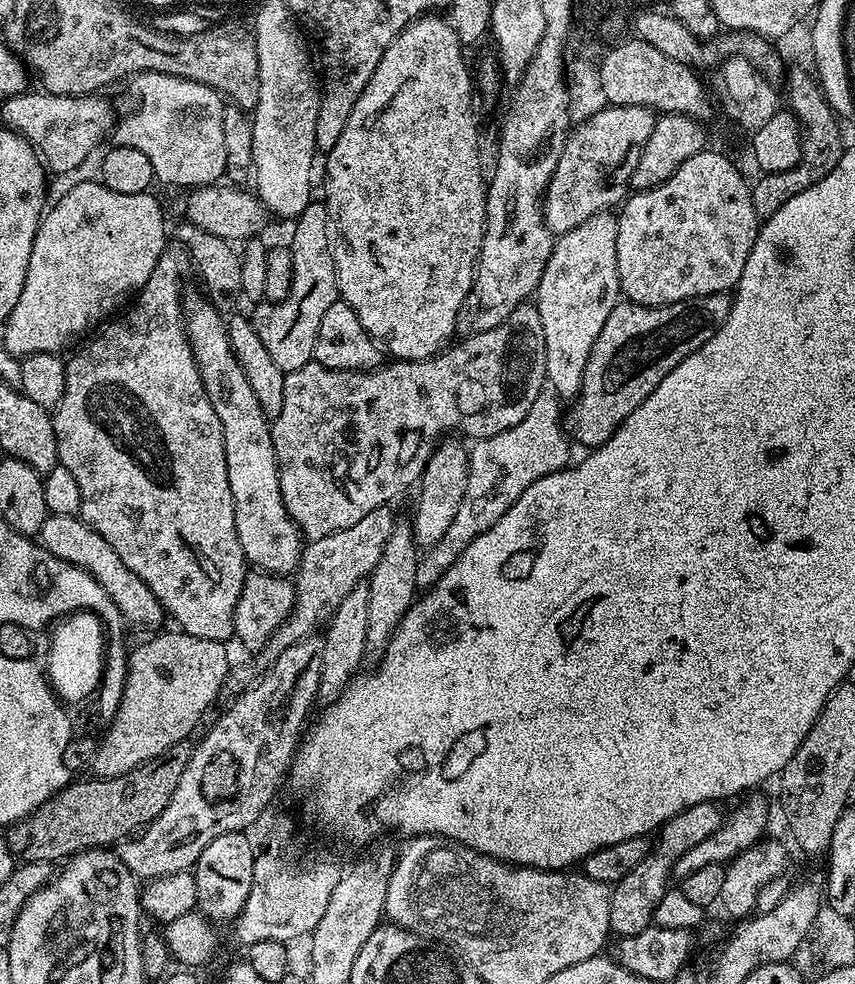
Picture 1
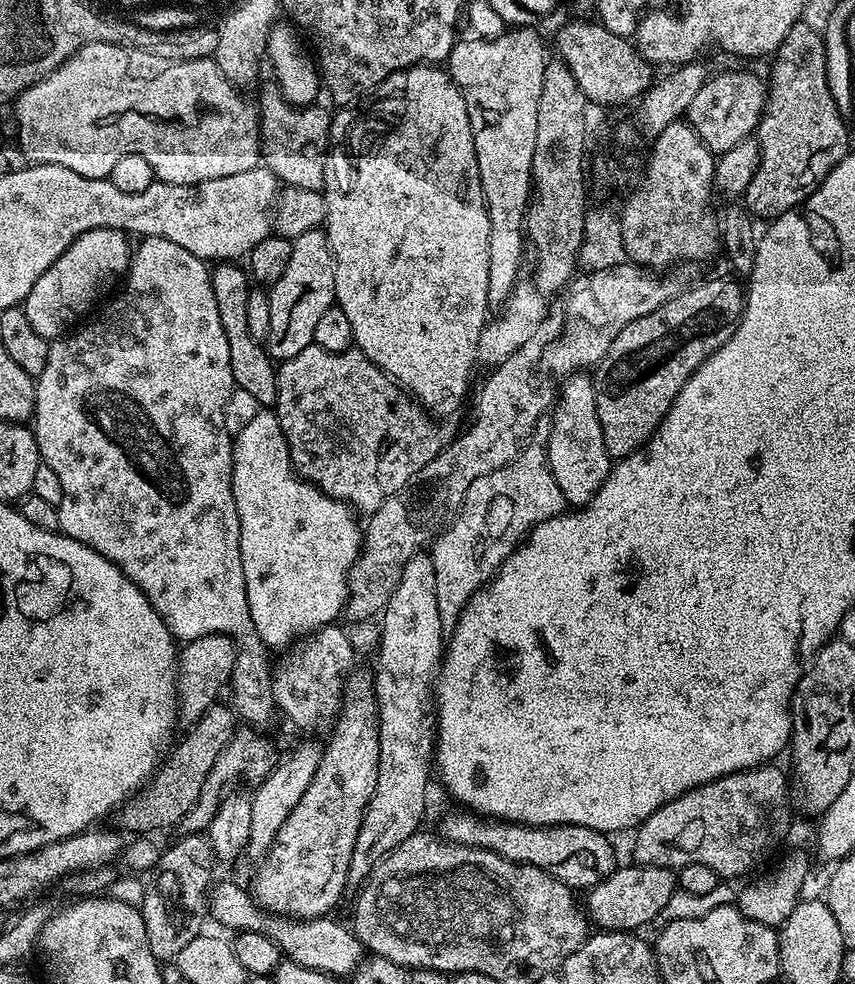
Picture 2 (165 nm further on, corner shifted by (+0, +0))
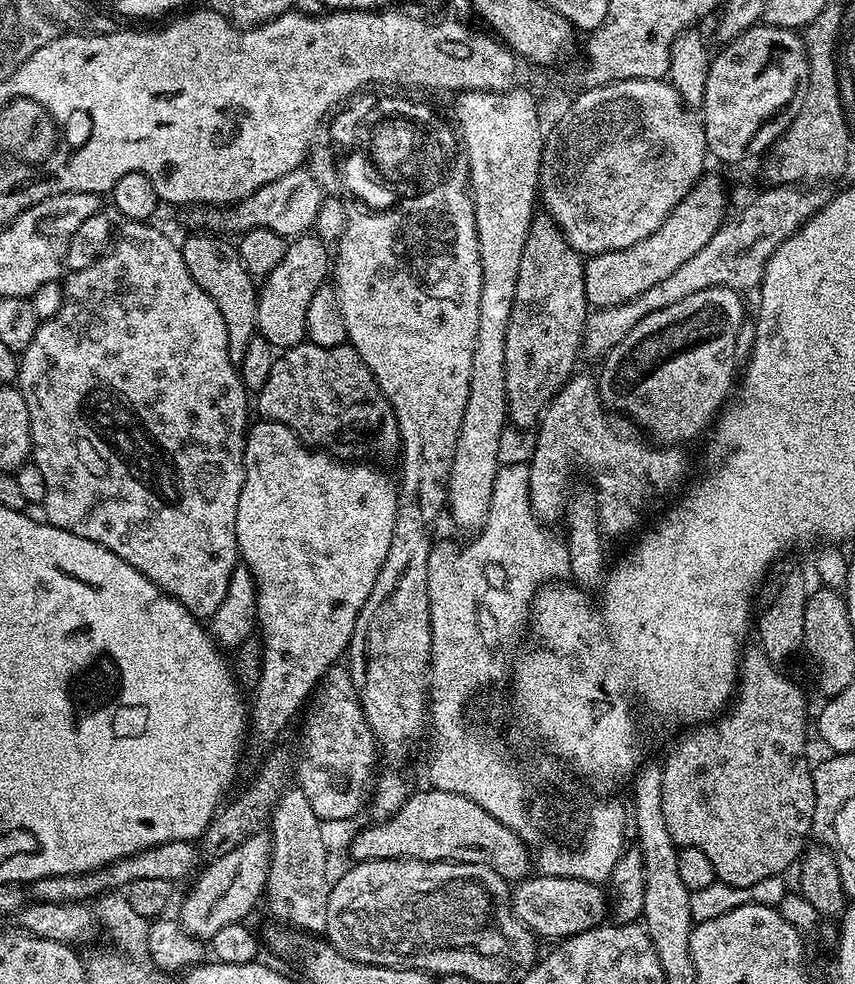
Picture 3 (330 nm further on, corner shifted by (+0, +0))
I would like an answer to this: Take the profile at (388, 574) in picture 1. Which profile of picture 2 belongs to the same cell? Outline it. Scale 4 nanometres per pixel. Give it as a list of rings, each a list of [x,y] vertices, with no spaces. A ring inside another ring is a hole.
[[[356,670],[349,675],[342,707],[335,717],[336,730],[323,747],[320,765],[306,790],[302,802],[290,810],[290,818],[282,824],[282,830],[274,838],[268,855],[259,861],[256,877],[250,883],[250,891],[256,903],[265,912],[283,916],[289,920],[319,920],[340,900],[344,888],[349,887],[348,871],[354,854],[354,842],[358,842],[358,830],[374,794],[374,782],[378,782],[378,730],[380,707],[376,704],[376,685],[371,671]]]

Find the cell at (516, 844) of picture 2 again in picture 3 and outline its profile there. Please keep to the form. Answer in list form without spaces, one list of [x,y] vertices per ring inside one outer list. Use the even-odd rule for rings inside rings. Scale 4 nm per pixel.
[[[429,787],[427,791],[413,791],[409,795],[408,801],[391,818],[374,822],[370,828],[362,829],[352,840],[353,857],[351,859],[356,862],[361,860],[447,860],[449,864],[477,864],[478,866],[486,866],[490,870],[494,870],[494,874],[498,874],[509,882],[519,882],[529,875],[530,853],[528,847],[525,846],[523,838],[513,828],[502,826],[502,822],[498,822],[498,818],[494,818],[494,814],[486,814],[486,810],[482,810],[482,806],[478,806],[478,802],[470,802],[470,798],[462,798],[462,794],[450,794],[434,787]]]

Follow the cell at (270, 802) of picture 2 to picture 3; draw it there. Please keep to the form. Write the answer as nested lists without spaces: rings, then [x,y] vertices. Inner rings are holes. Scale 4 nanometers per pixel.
[[[267,835],[251,836],[242,846],[212,860],[204,873],[195,877],[196,885],[184,896],[180,904],[178,923],[183,931],[198,940],[210,942],[222,926],[247,921],[252,907],[261,903],[268,887],[268,871],[272,865],[272,841]],[[201,875],[201,876],[200,876]],[[200,876],[200,877],[199,877]]]

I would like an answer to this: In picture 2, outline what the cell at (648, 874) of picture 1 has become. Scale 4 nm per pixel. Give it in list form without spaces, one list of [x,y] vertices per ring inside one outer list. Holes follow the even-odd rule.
[[[769,762],[761,764],[758,768],[745,768],[742,772],[734,774],[726,774],[717,780],[706,782],[702,786],[698,786],[694,790],[690,790],[686,794],[682,794],[678,798],[674,798],[670,802],[666,802],[658,810],[654,810],[654,814],[650,814],[650,818],[646,818],[640,827],[635,829],[634,836],[636,841],[632,844],[631,859],[638,864],[663,864],[665,866],[683,866],[686,864],[701,864],[702,866],[710,866],[710,870],[716,872],[717,877],[732,878],[728,876],[744,876],[751,868],[756,868],[780,843],[784,840],[784,835],[788,832],[788,792],[790,796],[790,780],[780,768],[775,768],[775,763]]]

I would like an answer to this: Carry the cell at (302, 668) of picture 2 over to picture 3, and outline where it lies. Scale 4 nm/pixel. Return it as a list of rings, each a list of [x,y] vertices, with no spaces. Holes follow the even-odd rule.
[[[334,666],[325,674],[318,685],[318,691],[311,697],[307,712],[308,717],[304,720],[304,761],[300,768],[298,764],[298,786],[306,794],[306,798],[310,798],[310,806],[314,806],[314,814],[318,814],[320,821],[352,820],[363,808],[365,811],[369,803],[374,777],[377,775],[378,745],[356,693],[351,671],[347,667]]]

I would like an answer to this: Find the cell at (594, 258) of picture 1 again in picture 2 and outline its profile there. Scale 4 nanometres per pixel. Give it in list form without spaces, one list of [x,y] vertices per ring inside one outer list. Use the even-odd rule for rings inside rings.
[[[576,370],[565,384],[558,388],[556,403],[550,412],[552,425],[548,428],[548,468],[562,490],[565,505],[583,506],[589,504],[596,492],[606,482],[612,471],[613,457],[608,455],[606,442],[602,438],[602,426],[598,422],[598,402],[592,389],[593,377],[587,371]]]

